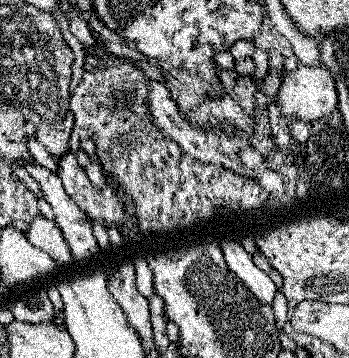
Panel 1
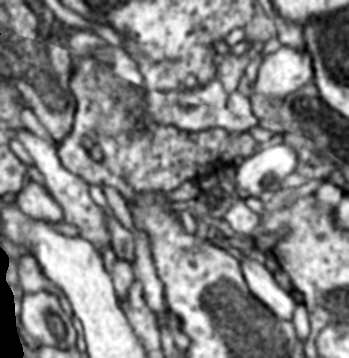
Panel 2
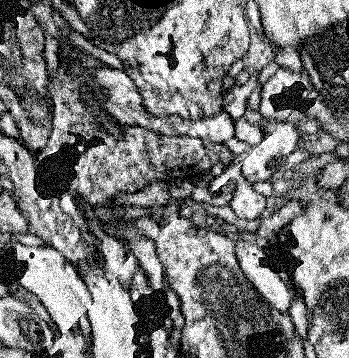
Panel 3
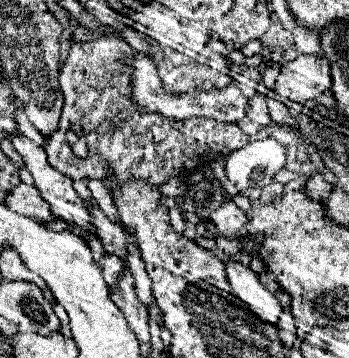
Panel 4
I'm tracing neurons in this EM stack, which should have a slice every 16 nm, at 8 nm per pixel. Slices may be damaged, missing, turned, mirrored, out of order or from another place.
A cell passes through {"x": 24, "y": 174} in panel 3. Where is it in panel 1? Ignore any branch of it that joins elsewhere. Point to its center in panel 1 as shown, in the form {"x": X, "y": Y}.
{"x": 73, "y": 224}

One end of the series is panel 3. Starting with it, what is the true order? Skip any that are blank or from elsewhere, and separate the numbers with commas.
3, 2, 4, 1

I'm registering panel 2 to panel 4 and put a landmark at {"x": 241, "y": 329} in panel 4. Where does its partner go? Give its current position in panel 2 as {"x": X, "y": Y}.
{"x": 261, "y": 329}

